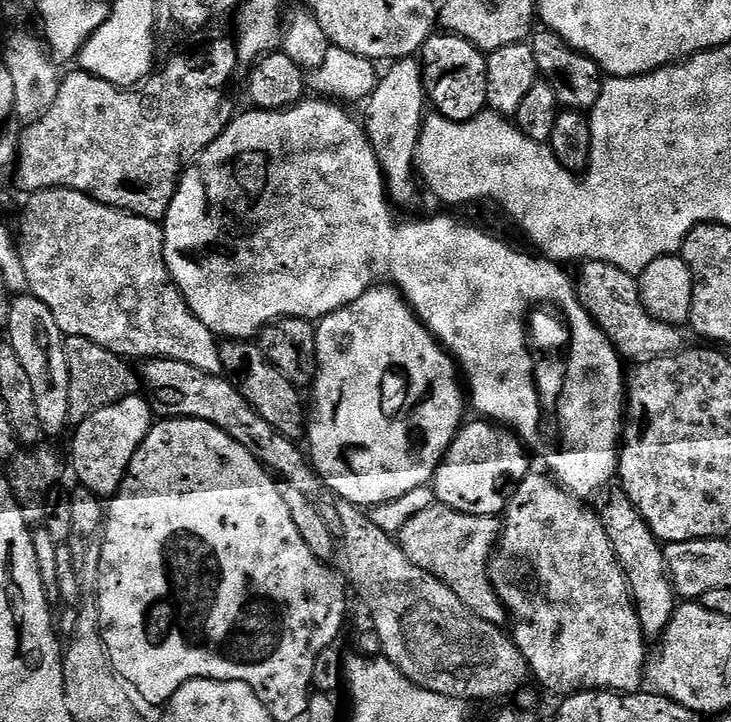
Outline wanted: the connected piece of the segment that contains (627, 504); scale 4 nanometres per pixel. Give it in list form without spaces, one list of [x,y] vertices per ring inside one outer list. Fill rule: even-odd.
[[[617,494],[605,506],[602,519],[606,534],[614,546],[614,554],[628,579],[645,637],[663,637],[668,624],[672,621],[672,616],[676,613],[678,593],[672,583],[672,577],[668,574],[668,564],[664,561],[664,548],[661,541],[656,539],[656,535],[652,533],[640,511],[623,494]]]

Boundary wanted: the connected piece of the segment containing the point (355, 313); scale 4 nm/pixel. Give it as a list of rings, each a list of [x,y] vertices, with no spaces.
[[[372,287],[366,294],[362,294],[362,298],[350,302],[350,306],[331,312],[329,316],[323,317],[316,324],[316,378],[314,387],[311,389],[311,392],[313,391],[312,404],[310,400],[310,423],[306,428],[306,444],[312,447],[310,460],[323,480],[323,487],[341,496],[341,501],[357,506],[365,506],[364,504],[377,506],[389,503],[391,500],[400,499],[403,495],[427,485],[436,475],[436,469],[466,420],[464,417],[466,392],[462,387],[461,373],[458,371],[458,365],[453,360],[451,352],[433,336],[420,317],[412,311],[411,304],[395,287],[380,287]]]

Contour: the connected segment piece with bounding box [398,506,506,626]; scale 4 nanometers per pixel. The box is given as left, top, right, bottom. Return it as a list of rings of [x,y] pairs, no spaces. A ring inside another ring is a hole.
[[[443,506],[430,507],[414,514],[398,533],[398,543],[406,558],[434,578],[438,578],[478,618],[500,626],[505,622],[506,609],[500,594],[492,585],[490,561],[497,547],[502,524],[495,516],[476,517],[455,512]]]

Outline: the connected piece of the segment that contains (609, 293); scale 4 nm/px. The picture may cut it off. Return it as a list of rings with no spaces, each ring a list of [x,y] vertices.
[[[590,261],[579,265],[578,295],[588,309],[588,313],[616,345],[617,352],[625,361],[632,360],[641,364],[654,358],[670,356],[685,347],[686,341],[679,327],[674,324],[663,324],[655,320],[646,310],[640,297],[640,286],[637,277],[624,273],[618,266],[608,265],[604,261]]]

